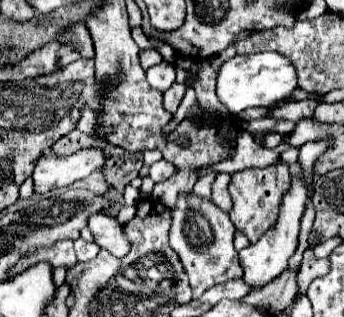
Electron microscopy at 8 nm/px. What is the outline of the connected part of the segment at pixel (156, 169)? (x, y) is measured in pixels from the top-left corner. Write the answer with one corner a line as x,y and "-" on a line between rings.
161,159
161,161
157,161
157,163
151,165
151,179
153,179
155,183
167,181
173,173
175,173
173,165
169,165
169,161
165,161
165,159

